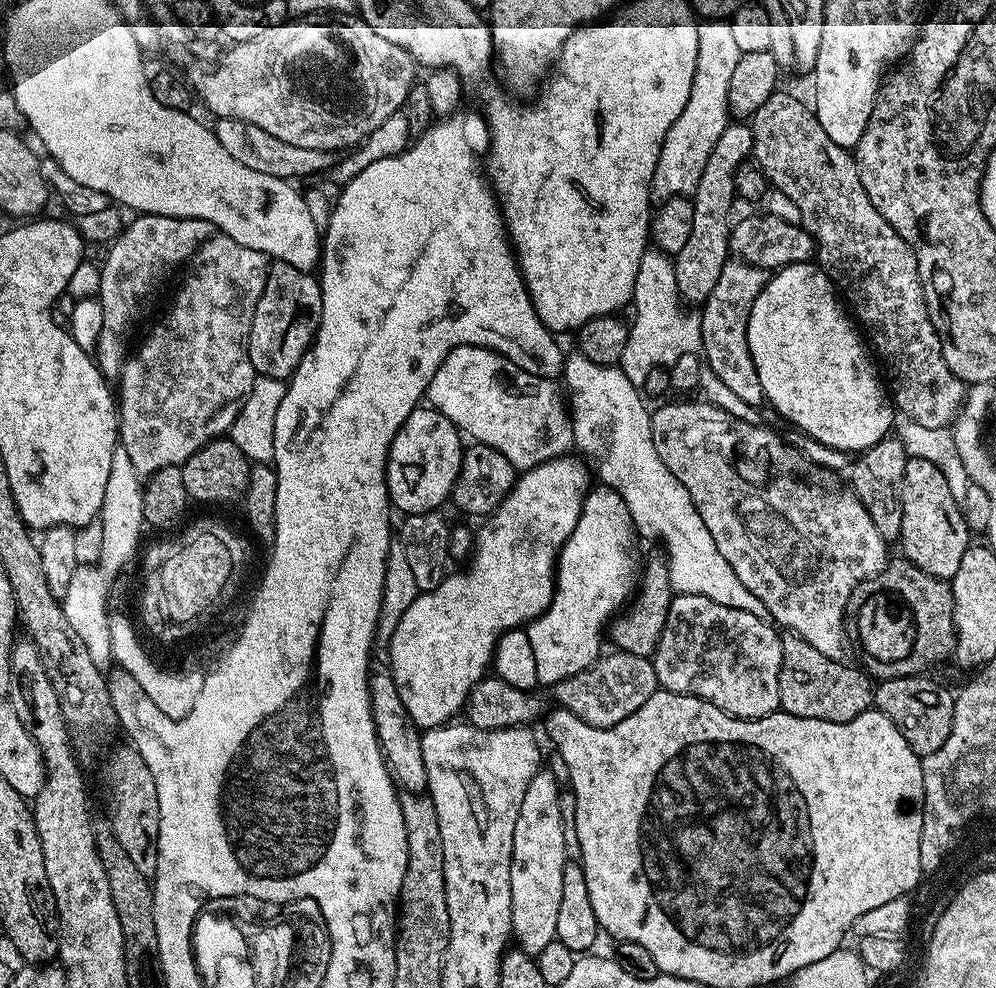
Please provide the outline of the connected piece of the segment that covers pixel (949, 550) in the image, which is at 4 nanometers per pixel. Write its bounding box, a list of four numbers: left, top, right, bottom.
[898,458,970,581]

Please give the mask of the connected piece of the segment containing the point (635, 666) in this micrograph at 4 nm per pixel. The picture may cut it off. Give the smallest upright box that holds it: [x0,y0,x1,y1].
[553,650,659,729]

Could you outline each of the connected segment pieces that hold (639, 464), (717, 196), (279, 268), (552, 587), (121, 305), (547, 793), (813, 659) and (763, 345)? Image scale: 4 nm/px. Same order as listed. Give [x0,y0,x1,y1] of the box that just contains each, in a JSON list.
[[562,354,769,620],[674,122,751,306],[248,263,322,381],[387,454,590,730],[94,214,213,380],[510,771,566,958],[778,635,874,724],[748,262,894,454]]

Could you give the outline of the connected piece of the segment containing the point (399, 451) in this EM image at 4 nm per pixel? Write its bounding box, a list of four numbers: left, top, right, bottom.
[388,406,460,516]

